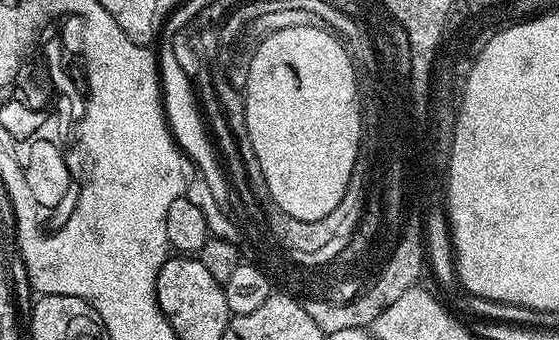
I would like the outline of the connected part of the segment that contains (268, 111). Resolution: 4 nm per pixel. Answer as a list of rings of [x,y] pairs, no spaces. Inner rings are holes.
[[[291,28],[281,29],[275,31],[271,37],[269,37],[263,44],[257,49],[255,55],[252,57],[251,64],[248,67],[247,73],[247,86],[245,88],[245,94],[241,102],[241,119],[247,123],[249,129],[249,141],[253,141],[253,153],[257,153],[257,161],[261,161],[261,173],[265,173],[265,185],[269,189],[269,193],[272,194],[273,201],[280,209],[283,210],[285,215],[296,218],[297,221],[311,222],[319,220],[318,215],[323,215],[325,209],[329,209],[331,202],[335,200],[335,188],[341,185],[343,180],[343,169],[349,167],[349,160],[355,159],[355,135],[357,133],[357,116],[355,116],[355,97],[351,94],[351,86],[349,85],[349,69],[347,67],[347,55],[342,55],[339,51],[339,47],[334,47],[331,43],[331,39],[326,39],[320,36],[319,31],[292,31]]]

